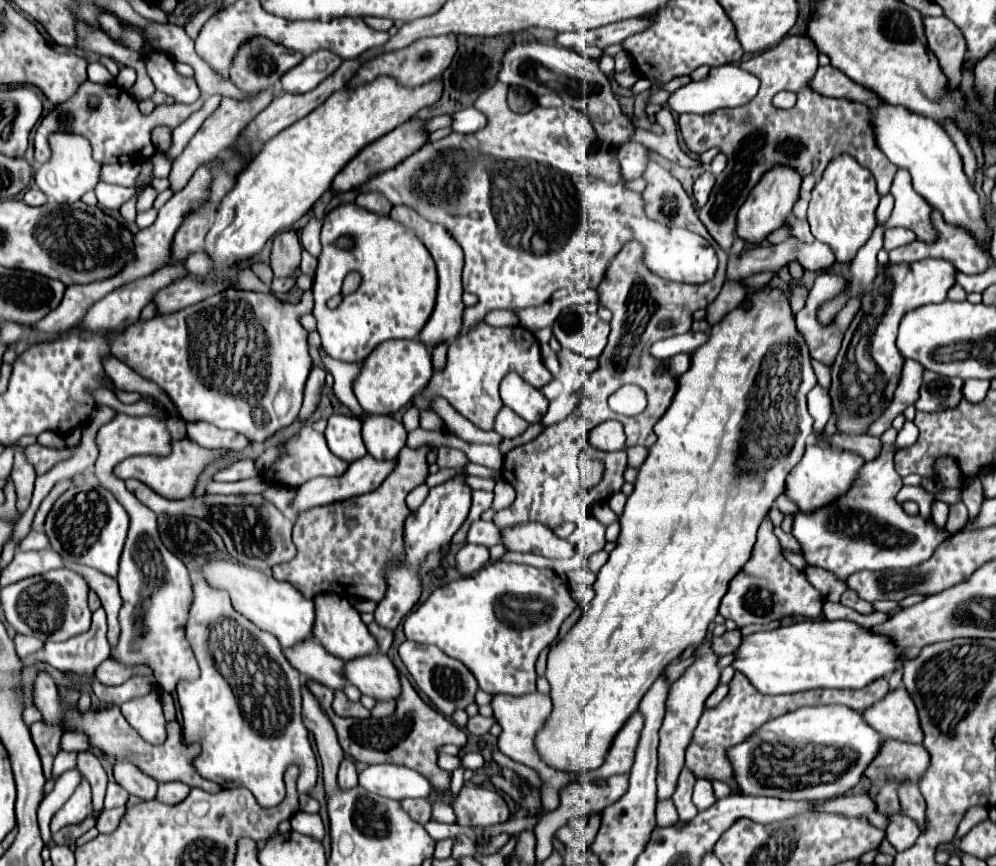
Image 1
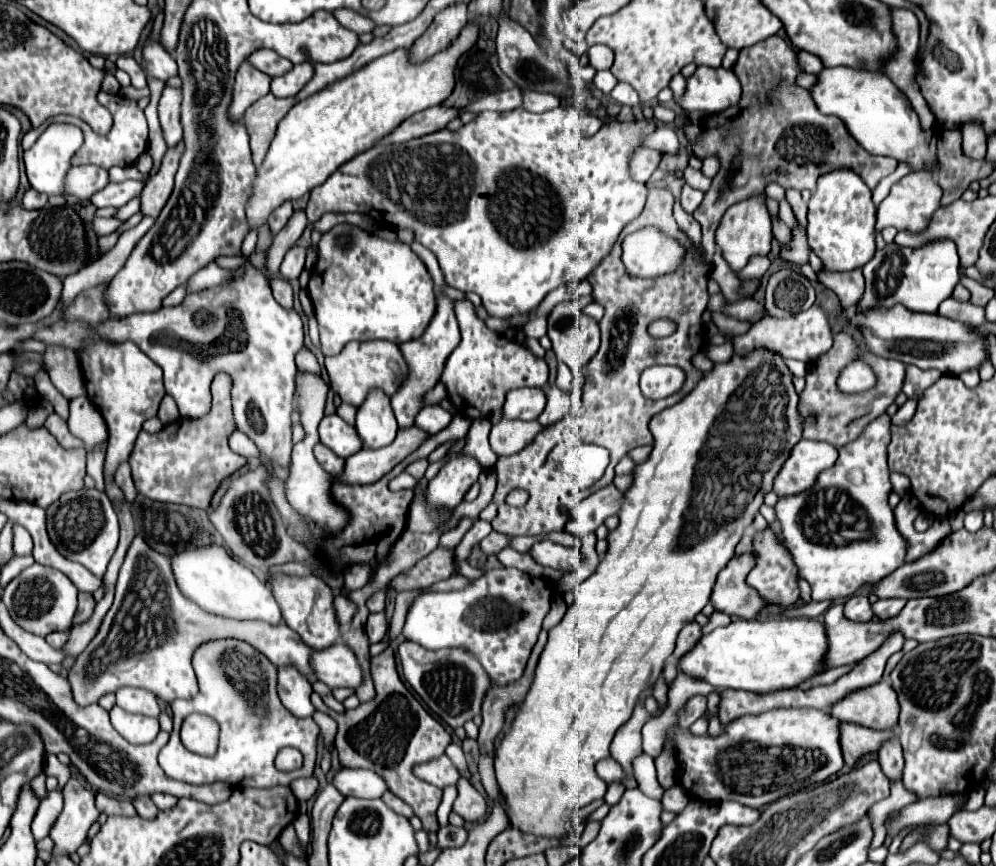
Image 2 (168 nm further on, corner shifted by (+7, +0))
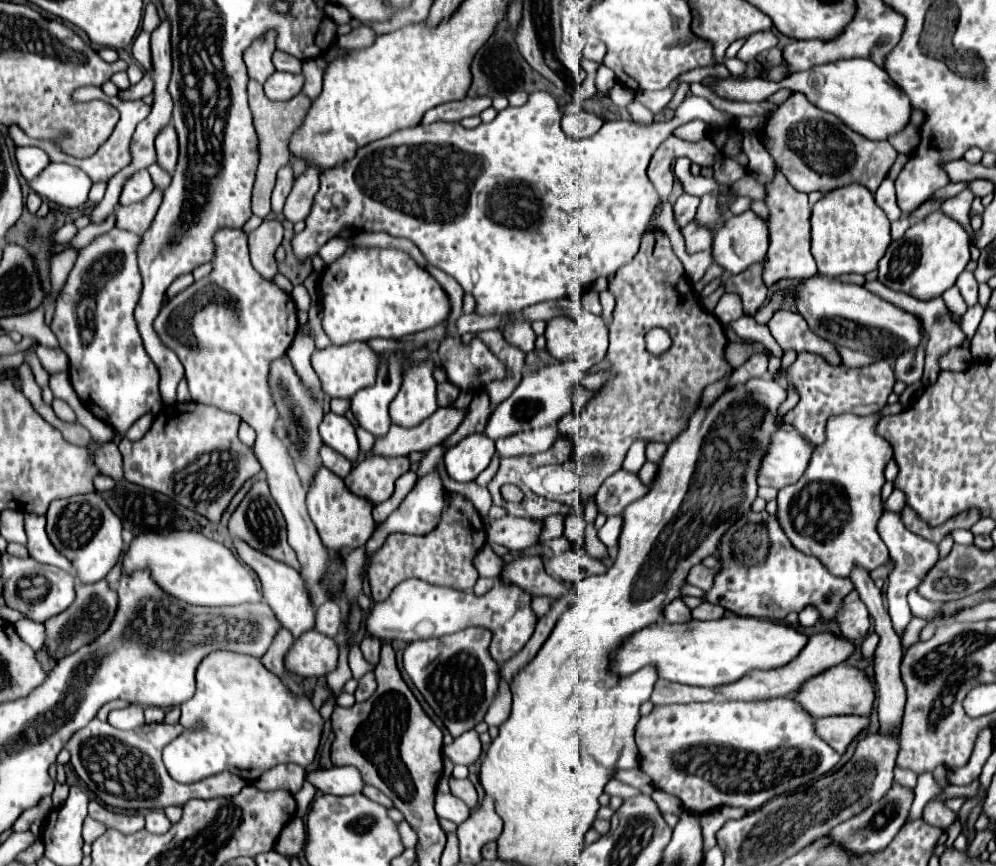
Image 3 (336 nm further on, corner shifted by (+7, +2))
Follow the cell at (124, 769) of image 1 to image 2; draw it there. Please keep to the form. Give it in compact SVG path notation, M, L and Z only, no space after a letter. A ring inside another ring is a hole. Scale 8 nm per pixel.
M140 796L134 800L134 806L138 810L138 814L142 818L156 818L158 816L158 808L154 806L154 802L148 796Z

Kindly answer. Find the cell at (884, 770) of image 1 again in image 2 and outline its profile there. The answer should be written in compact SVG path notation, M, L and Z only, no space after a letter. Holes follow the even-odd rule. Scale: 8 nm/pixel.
M840 722L840 742L846 766L854 768L856 762L862 758L862 754L876 752L884 740L894 736L896 736L894 730L870 730L866 726Z

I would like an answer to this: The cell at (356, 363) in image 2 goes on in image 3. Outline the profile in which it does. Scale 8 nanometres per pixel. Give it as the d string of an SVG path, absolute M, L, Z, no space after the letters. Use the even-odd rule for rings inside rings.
M344 344L344 346L328 346L322 352L314 352L312 356L314 370L322 380L322 388L330 398L352 398L358 390L374 386L378 376L380 358L368 344Z

